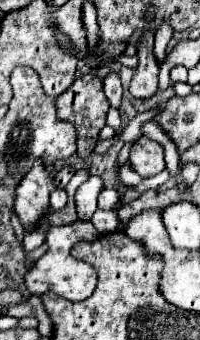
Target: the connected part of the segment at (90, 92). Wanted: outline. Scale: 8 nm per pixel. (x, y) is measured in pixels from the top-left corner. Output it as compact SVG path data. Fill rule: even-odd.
M90 69L86 75L78 77L70 89L66 89L58 99L56 99L56 107L58 107L58 117L66 119L70 123L76 125L78 131L78 155L80 157L88 157L94 149L94 145L98 143L98 133L100 129L106 125L106 113L110 109L110 103L102 91L102 77Z

